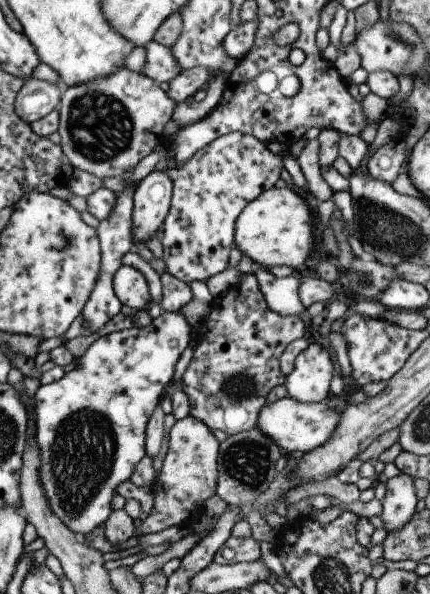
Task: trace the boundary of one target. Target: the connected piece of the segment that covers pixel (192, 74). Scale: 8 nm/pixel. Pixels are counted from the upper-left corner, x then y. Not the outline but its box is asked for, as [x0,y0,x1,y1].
[166,68,211,102]

